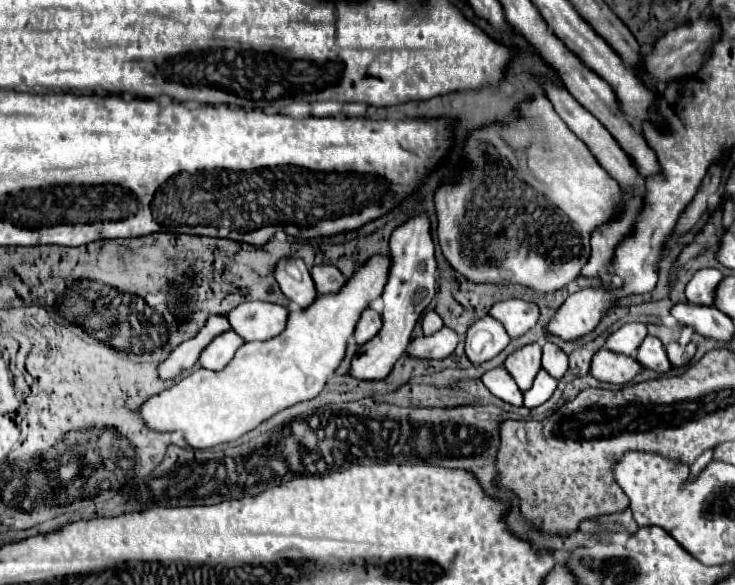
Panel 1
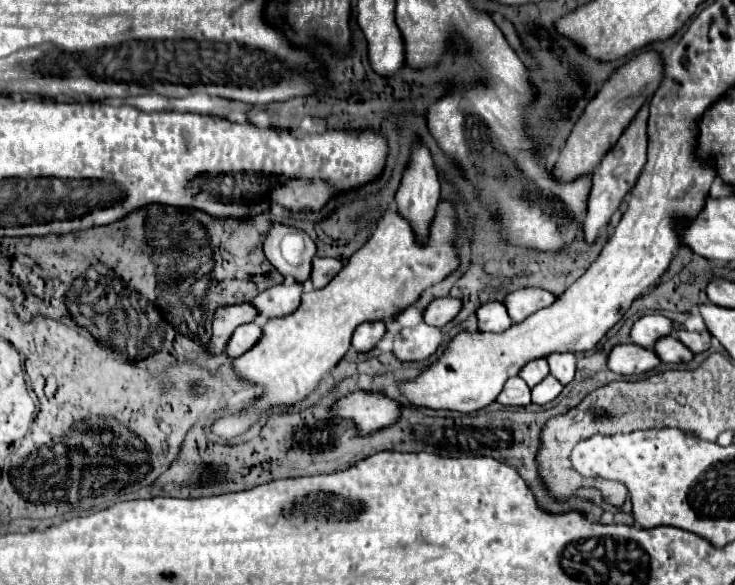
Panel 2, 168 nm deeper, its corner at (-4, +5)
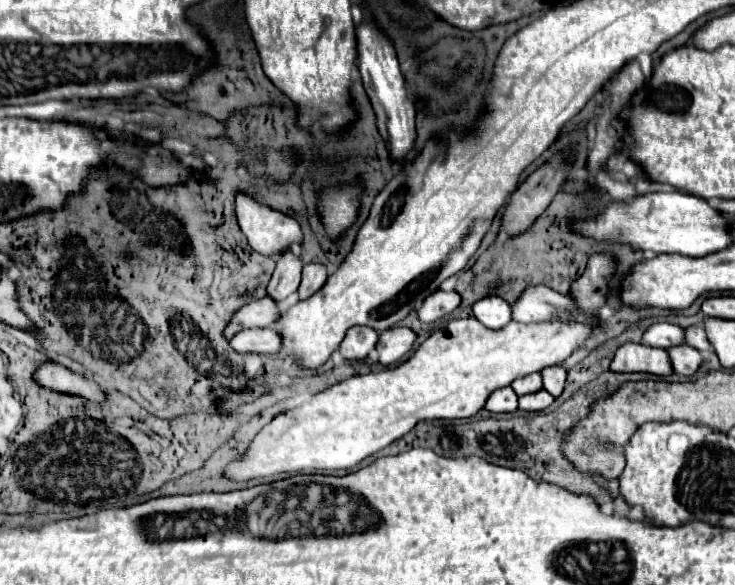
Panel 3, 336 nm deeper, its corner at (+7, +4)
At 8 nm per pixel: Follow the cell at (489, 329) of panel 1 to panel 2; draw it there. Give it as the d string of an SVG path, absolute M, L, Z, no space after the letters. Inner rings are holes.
M503 303L481 305L477 309L477 321L479 321L477 331L481 331L481 333L503 333L513 325Z

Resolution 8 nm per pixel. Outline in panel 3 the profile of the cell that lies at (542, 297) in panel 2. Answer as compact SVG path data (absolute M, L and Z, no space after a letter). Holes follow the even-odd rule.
M532 286L532 290L526 290L524 298L520 298L516 306L512 306L512 320L516 322L550 322L554 318L588 324L594 330L602 328L600 318L588 312L580 312L572 298L556 294L554 290L548 290L548 286Z

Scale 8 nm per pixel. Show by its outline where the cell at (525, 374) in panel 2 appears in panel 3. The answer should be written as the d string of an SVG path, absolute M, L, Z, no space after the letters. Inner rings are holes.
M538 372L534 374L528 374L524 378L518 378L516 382L512 382L512 390L518 394L518 396L524 396L524 394L534 394L542 388L542 376Z

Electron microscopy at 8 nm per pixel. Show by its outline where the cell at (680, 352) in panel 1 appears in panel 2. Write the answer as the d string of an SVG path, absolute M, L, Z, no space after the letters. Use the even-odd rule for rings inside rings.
M679 329L675 333L675 337L687 345L693 353L701 353L701 351L707 351L709 349L709 341L711 341L711 335L707 331L703 333L691 333L691 331L685 331L685 329Z

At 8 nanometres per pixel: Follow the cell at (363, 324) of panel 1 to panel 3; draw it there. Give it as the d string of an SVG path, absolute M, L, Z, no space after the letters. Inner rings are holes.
M354 326L348 330L340 344L340 354L344 360L364 360L368 352L376 346L378 334L368 326Z

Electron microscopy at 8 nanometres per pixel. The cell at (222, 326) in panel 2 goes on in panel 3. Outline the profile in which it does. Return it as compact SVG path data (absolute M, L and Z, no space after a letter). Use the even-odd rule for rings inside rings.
M266 296L262 300L254 300L254 302L248 302L248 306L240 308L232 322L228 324L226 328L226 338L232 338L236 332L244 330L244 328L266 328L266 326L272 326L276 324L276 320L280 318L280 310L278 310L278 304Z

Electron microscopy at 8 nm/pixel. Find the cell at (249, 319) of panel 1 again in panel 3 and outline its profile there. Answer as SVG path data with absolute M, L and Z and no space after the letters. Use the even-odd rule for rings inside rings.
M294 250L280 252L276 260L276 270L268 284L268 296L276 298L276 302L286 300L290 294L298 290L300 272L302 272L302 262L294 254Z

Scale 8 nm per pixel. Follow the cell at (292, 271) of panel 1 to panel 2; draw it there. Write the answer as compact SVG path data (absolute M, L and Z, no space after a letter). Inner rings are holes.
M273 225L263 243L269 263L287 279L307 283L311 277L311 261L315 257L313 239L299 229Z

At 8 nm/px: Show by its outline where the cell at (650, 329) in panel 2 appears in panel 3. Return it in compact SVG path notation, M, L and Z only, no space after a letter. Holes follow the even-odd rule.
M668 322L654 324L654 326L650 326L646 330L642 344L664 348L664 350L668 350L672 346L686 344L686 340L684 340L684 328L680 328L676 324L668 324Z

